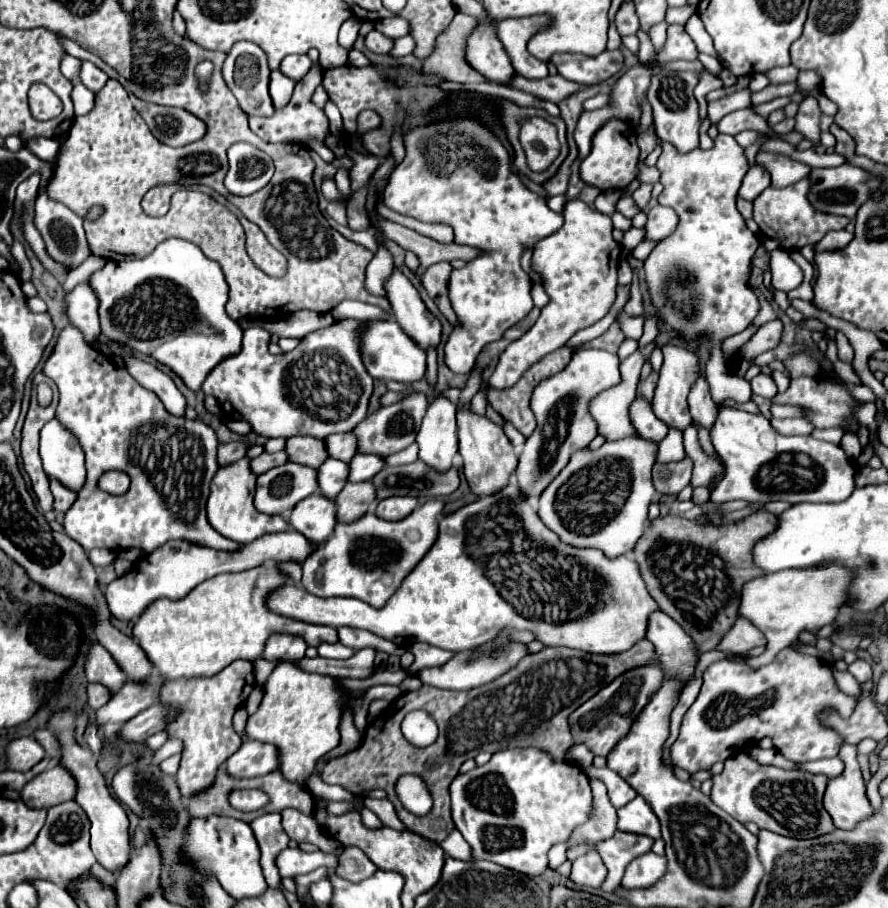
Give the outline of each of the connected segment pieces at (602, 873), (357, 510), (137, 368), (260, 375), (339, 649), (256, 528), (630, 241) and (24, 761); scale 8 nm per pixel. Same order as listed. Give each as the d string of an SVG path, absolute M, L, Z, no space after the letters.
M591 850L587 856L581 856L573 862L569 880L579 886L599 888L601 882L605 880L605 876L607 876L607 868L605 868L601 856L595 850Z
M349 482L337 496L339 522L355 522L371 510L375 502L375 486L371 482Z
M123 346L123 362L127 372L147 390L155 392L159 396L159 400L165 404L165 408L175 414L175 416L185 416L185 396L177 390L175 382L171 376L167 376L165 372L161 372L159 368L155 368L149 362L137 360L129 348Z
M359 320L335 322L329 328L307 334L295 350L279 356L273 356L267 350L267 330L263 326L249 326L243 334L241 352L233 354L231 358L225 358L223 362L219 362L219 366L211 370L211 374L203 382L203 392L217 398L227 418L249 422L251 430L265 438L293 436L295 430L287 428L289 424L285 422L313 422L311 426L297 426L297 428L311 428L311 430L297 430L297 434L315 438L327 438L329 434L349 432L367 416L369 396L373 392L373 378L365 372L363 362L359 358Z
M341 642L321 644L321 646L317 648L317 652L319 652L319 656L323 656L323 658L339 658L339 660L347 660L347 658L351 658L351 656L355 654L353 648L347 648L347 646L343 646Z
M241 458L229 466L221 466L210 483L209 500L207 500L207 518L209 524L221 534L227 536L233 542L249 544L255 538L269 534L269 532L283 532L287 530L287 520L283 516L269 516L259 510L255 510L253 496L255 496L255 478L257 474L251 472L249 458Z
M631 227L624 232L621 244L622 246L625 246L625 248L633 250L633 248L641 242L641 238L643 238L643 228L639 230L639 228Z
M33 736L17 738L7 746L7 766L11 770L27 772L43 758L45 758L45 748Z

